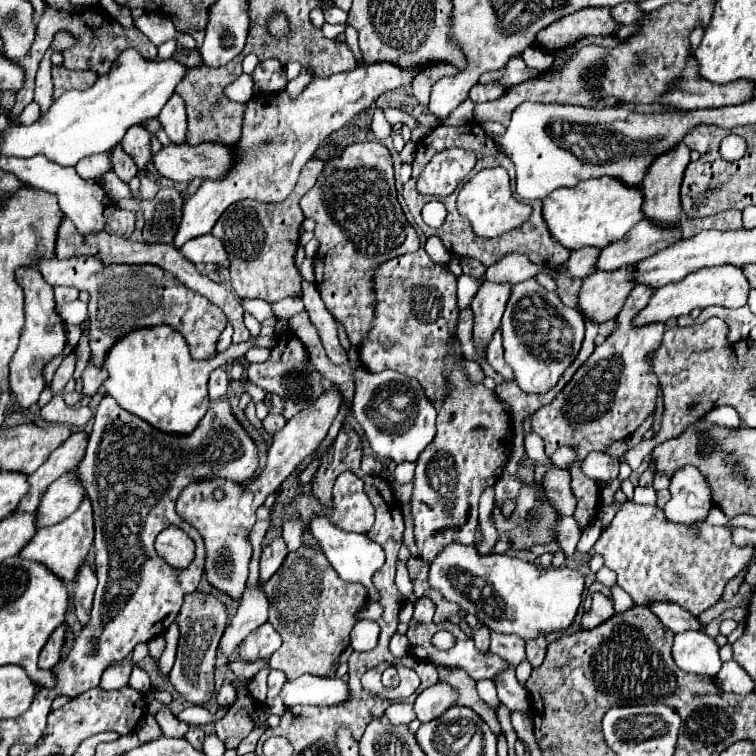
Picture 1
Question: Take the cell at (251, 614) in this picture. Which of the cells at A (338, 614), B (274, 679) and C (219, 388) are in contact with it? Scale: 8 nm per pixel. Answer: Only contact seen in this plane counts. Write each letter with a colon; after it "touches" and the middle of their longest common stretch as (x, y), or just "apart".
A: touches (267, 600)
B: apart
C: apart

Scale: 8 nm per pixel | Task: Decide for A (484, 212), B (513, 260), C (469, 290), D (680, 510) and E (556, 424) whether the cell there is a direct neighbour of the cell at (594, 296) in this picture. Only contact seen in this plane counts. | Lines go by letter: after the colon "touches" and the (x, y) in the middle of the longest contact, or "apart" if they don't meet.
A: apart
B: apart
C: apart
D: apart
E: touches (625, 300)

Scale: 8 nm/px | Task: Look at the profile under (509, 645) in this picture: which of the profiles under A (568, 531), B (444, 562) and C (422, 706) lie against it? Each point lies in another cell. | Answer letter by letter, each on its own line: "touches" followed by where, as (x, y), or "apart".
A: apart
B: touches (508, 633)
C: apart

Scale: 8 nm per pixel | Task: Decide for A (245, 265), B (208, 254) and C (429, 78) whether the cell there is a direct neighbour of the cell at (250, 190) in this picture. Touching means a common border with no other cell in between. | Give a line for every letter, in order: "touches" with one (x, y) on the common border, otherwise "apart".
A: touches (260, 200)
B: touches (194, 238)
C: touches (417, 75)

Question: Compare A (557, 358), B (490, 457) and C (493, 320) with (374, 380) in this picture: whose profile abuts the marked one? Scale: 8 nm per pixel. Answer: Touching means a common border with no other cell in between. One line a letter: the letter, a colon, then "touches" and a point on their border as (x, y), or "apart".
A: apart
B: touches (433, 437)
C: apart

